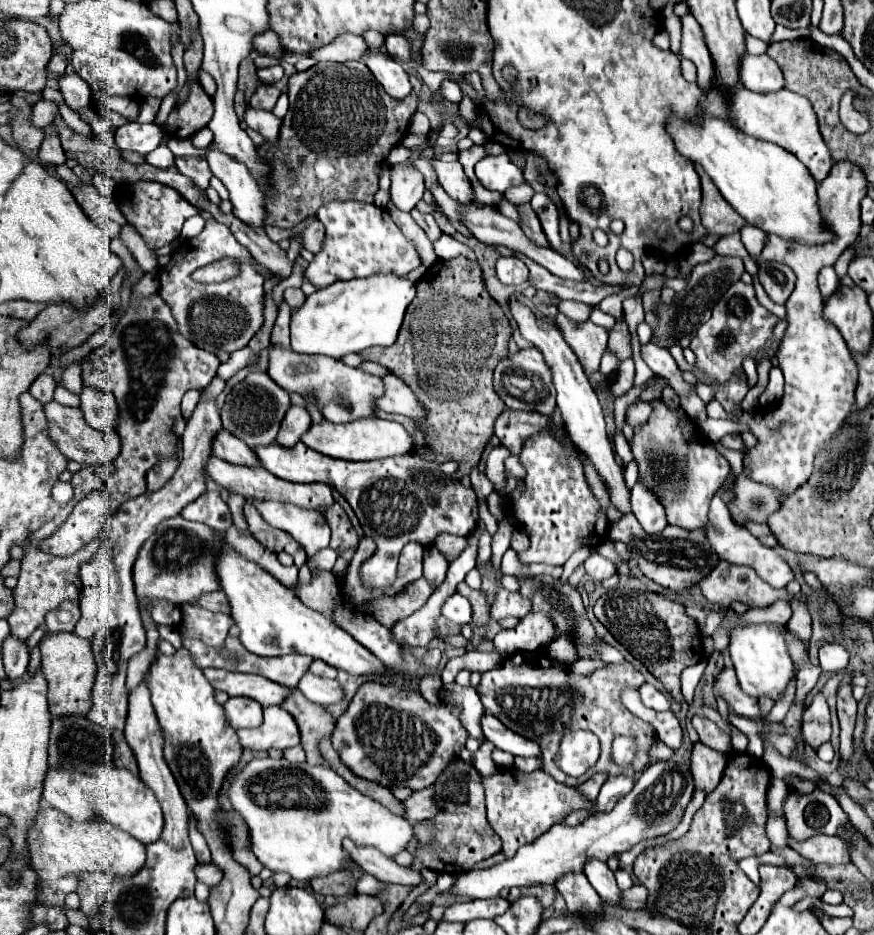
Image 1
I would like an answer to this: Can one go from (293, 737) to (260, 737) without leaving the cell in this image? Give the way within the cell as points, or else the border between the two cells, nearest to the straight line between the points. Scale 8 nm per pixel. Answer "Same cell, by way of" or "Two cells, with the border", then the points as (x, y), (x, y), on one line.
Same cell, by way of (276, 733)

